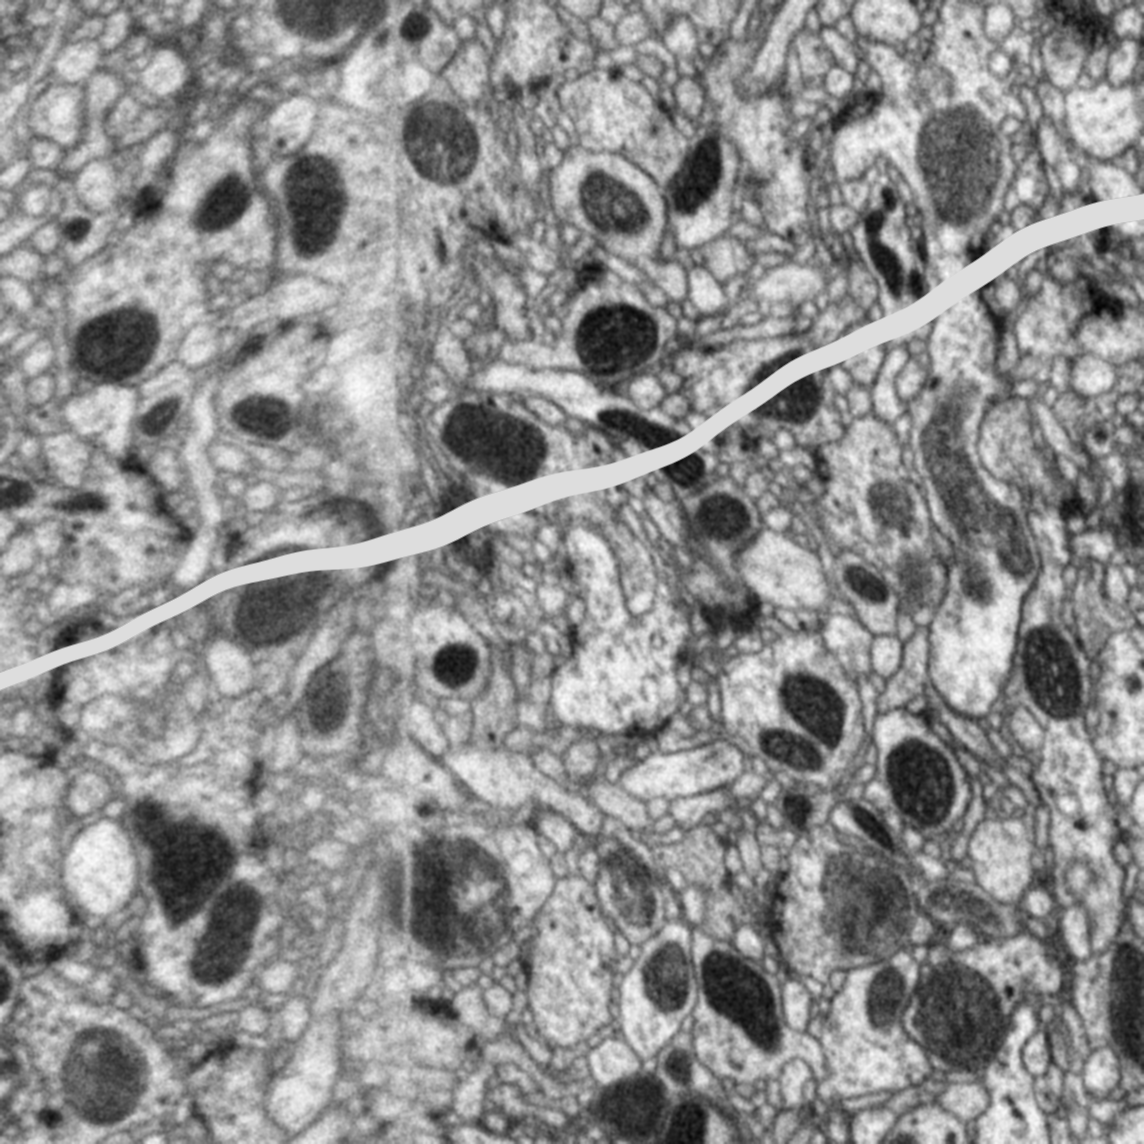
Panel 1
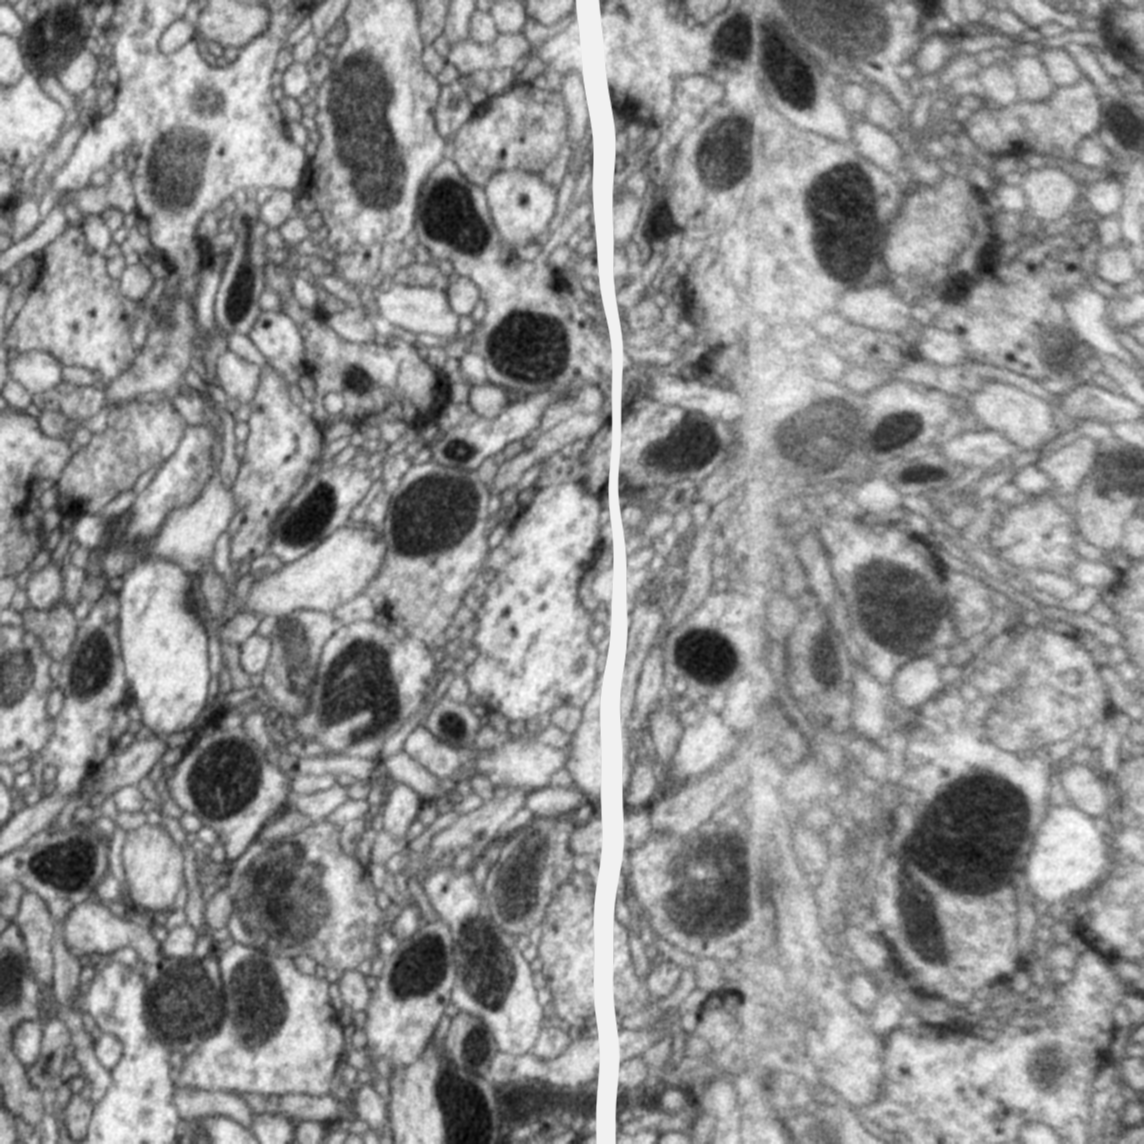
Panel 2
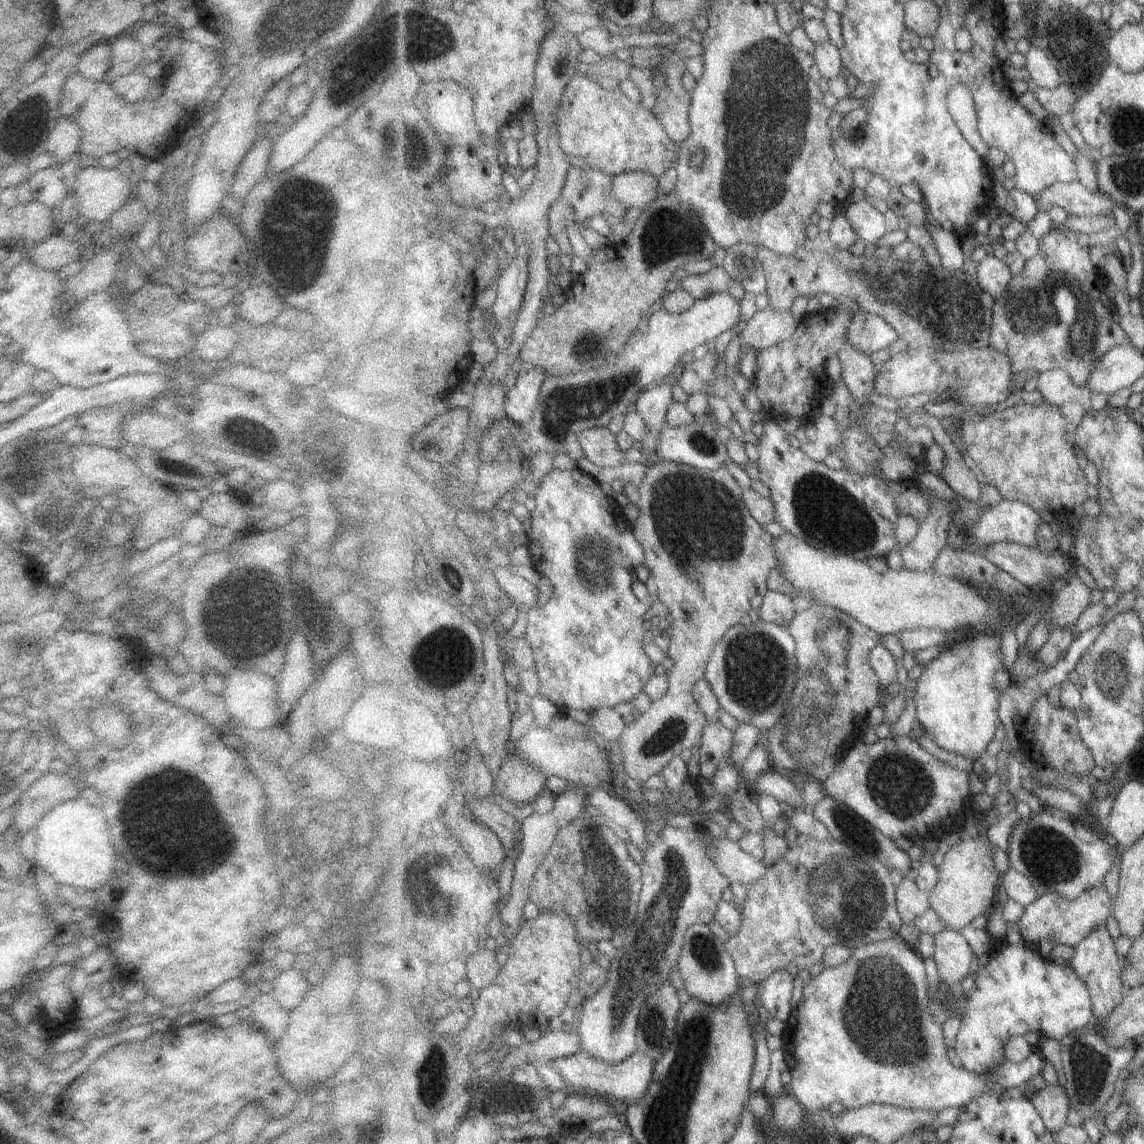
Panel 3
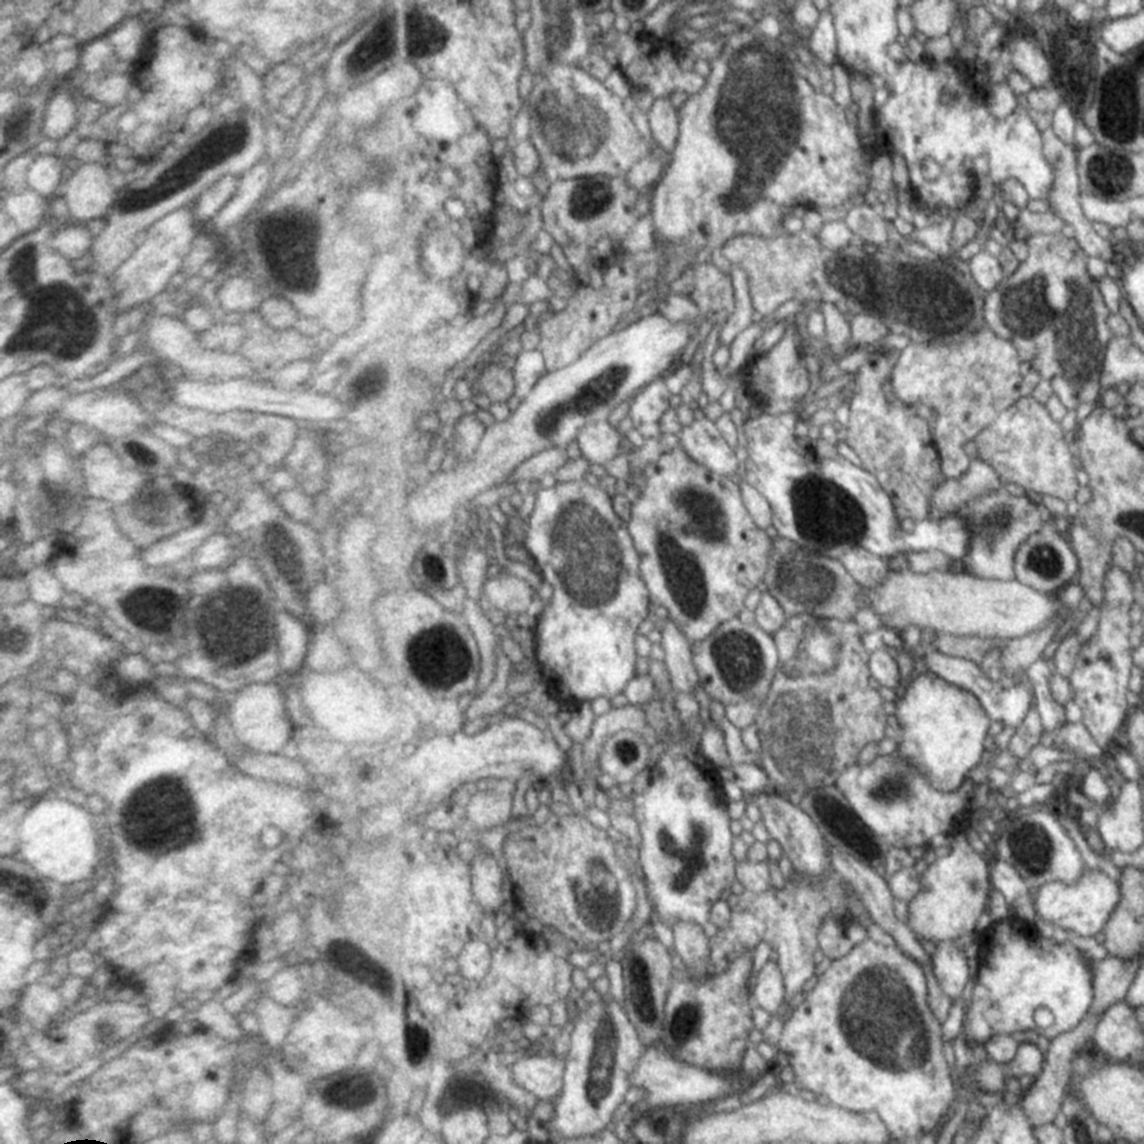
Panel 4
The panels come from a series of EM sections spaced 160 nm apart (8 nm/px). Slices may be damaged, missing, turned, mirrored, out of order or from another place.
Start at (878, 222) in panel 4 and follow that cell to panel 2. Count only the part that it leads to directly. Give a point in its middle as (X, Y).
(280, 205)

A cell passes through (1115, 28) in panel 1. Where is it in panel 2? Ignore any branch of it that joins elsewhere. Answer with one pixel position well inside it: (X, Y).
(2, 20)

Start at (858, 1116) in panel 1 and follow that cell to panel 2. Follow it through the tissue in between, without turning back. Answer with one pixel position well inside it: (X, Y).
(274, 1133)

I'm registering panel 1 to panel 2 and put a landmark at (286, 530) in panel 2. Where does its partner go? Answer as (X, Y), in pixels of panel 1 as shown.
(857, 539)

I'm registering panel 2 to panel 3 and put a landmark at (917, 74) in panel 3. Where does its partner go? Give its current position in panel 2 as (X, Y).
(217, 74)

